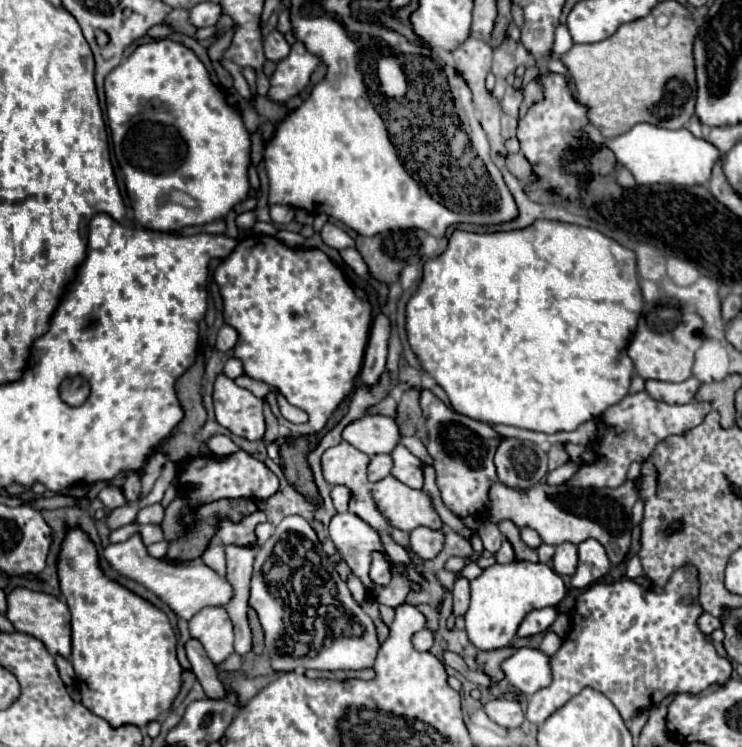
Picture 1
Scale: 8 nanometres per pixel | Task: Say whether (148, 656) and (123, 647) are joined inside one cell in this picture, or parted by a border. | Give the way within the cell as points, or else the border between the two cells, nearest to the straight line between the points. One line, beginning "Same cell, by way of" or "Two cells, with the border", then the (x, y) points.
Same cell, by way of (135, 652)

